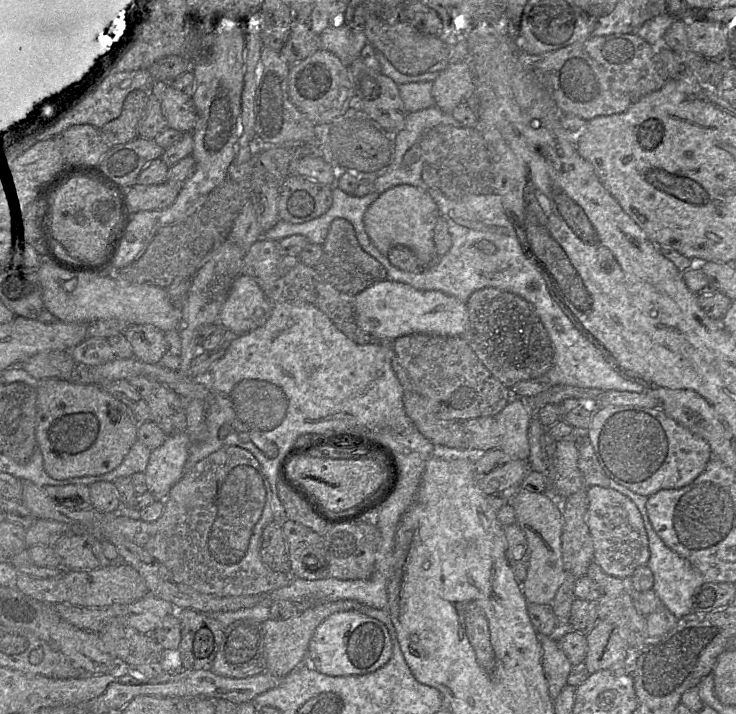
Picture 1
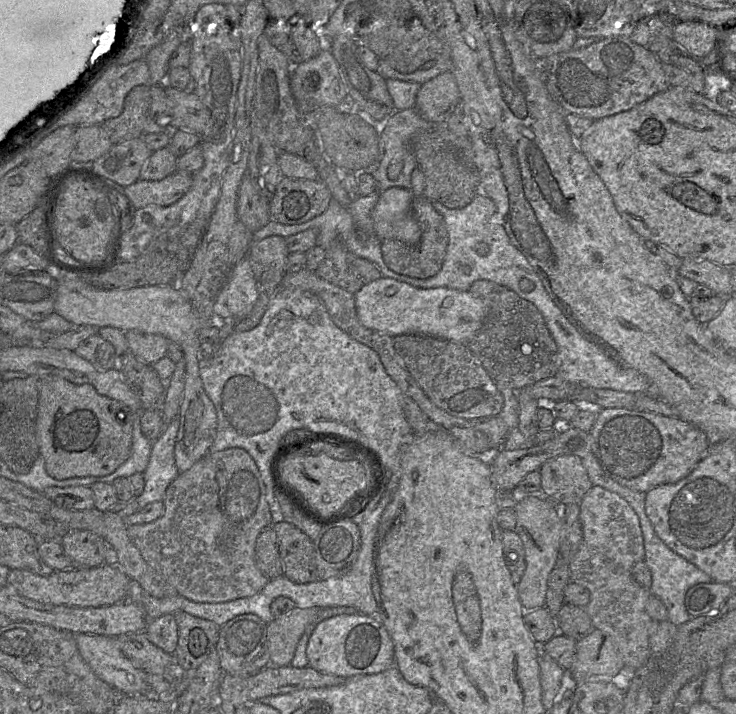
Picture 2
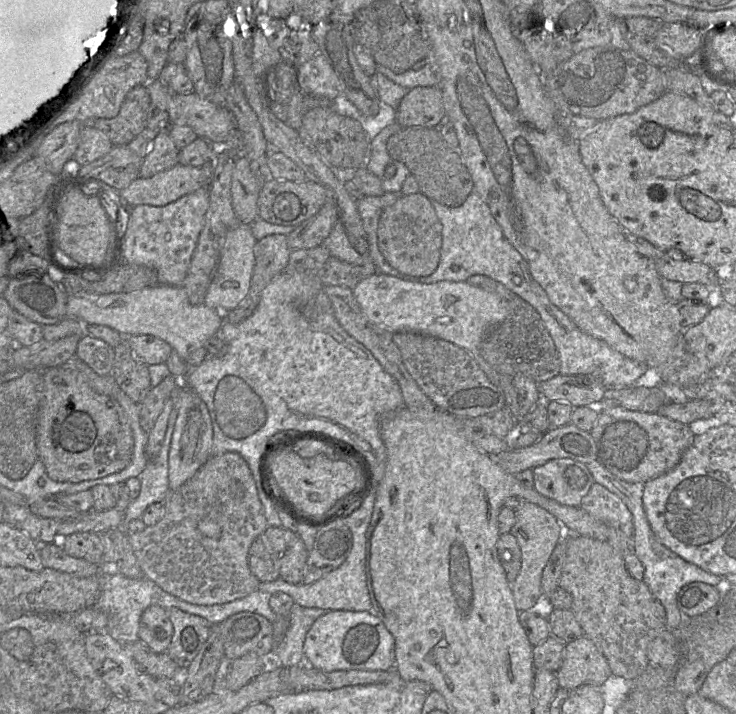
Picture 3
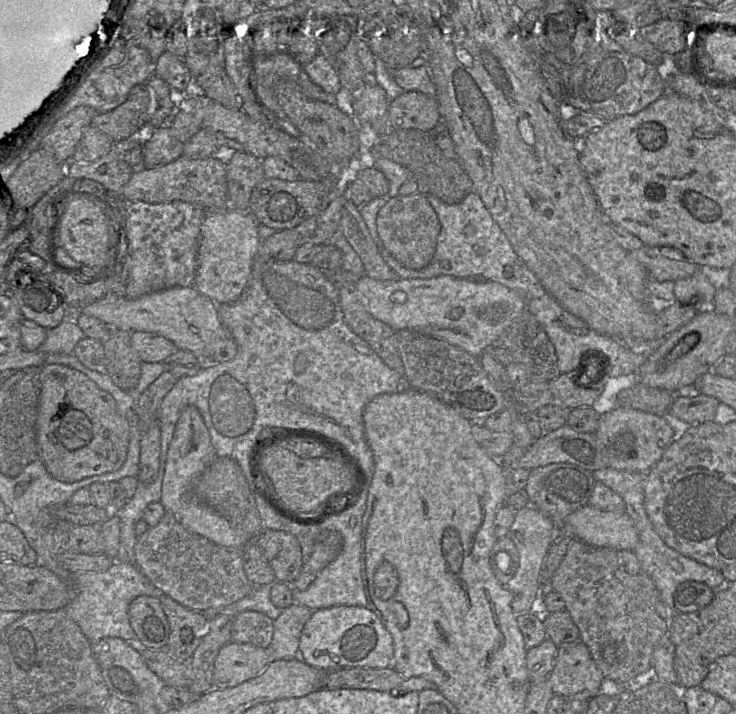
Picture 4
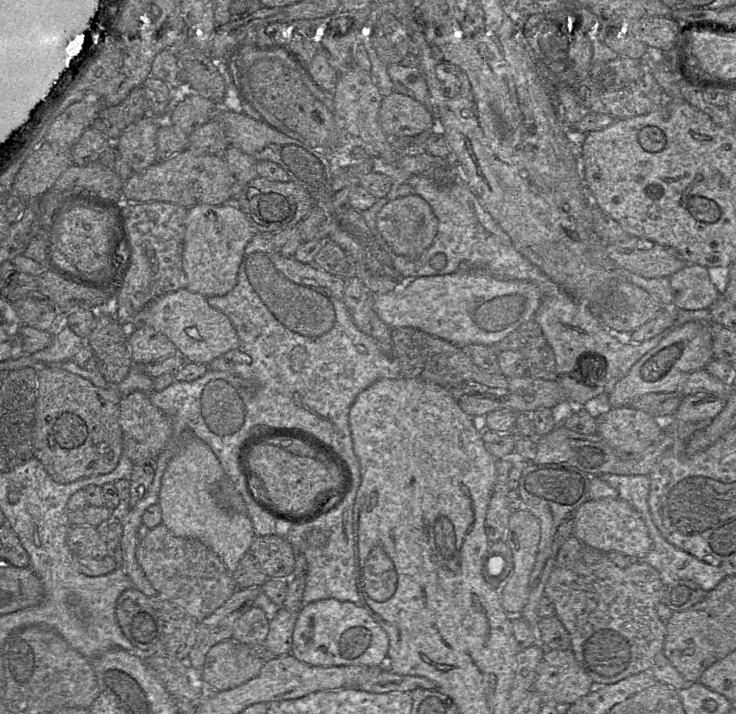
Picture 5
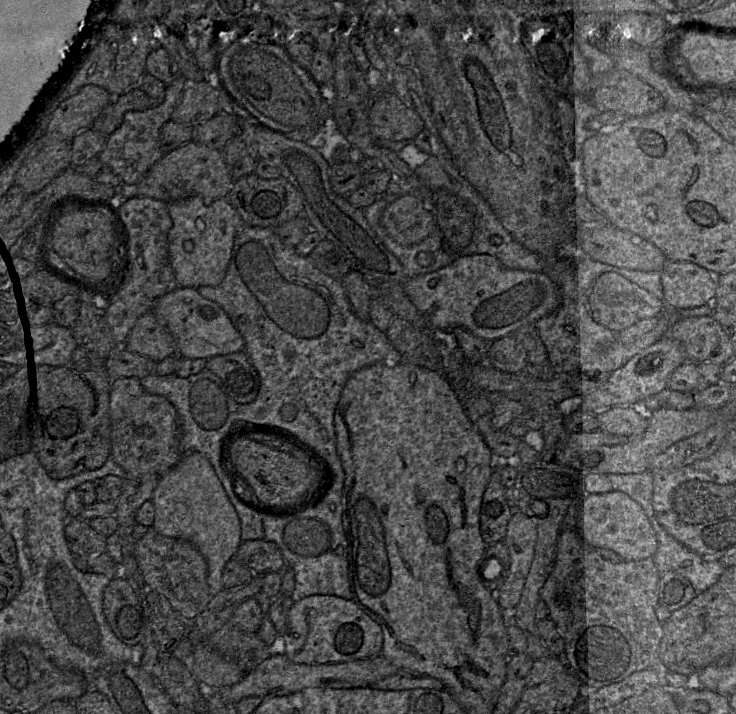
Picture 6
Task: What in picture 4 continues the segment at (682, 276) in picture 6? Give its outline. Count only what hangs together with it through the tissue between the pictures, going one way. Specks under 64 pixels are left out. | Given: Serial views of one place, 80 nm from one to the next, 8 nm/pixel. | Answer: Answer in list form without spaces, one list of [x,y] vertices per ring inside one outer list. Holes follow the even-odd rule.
[[[701,269],[691,277],[679,279],[674,282],[674,295],[676,301],[688,305],[694,298],[698,302],[693,304],[698,312],[712,308],[716,289]]]

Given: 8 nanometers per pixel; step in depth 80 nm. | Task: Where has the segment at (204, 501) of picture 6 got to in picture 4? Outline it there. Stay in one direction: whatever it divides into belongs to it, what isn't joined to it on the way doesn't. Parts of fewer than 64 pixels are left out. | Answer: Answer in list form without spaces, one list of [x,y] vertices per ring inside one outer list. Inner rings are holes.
[[[186,406],[179,415],[168,448],[160,503],[165,511],[172,514],[186,530],[220,546],[244,548],[249,542],[248,538],[232,527],[225,517],[201,502],[193,493],[194,483],[216,457],[218,456],[200,411],[195,406]]]

